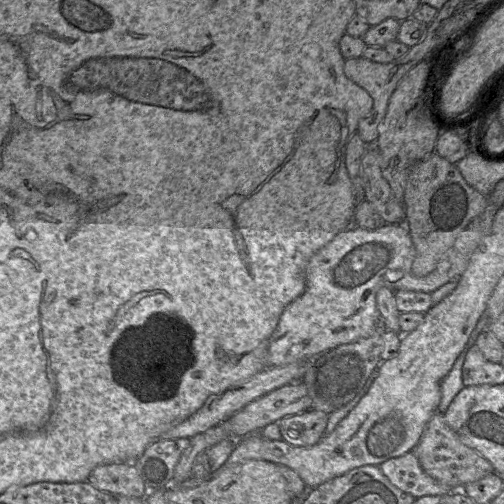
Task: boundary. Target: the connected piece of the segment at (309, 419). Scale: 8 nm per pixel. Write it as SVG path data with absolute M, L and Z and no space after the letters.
M308 410L276 421L282 440L290 445L309 447L325 435L329 414L322 411Z

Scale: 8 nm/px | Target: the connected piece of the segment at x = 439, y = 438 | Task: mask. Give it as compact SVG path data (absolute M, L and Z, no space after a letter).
M439 412L427 423L413 452L429 476L450 486L453 490L460 490L467 483L495 472L494 467L486 458L461 442L458 435L445 422L443 414Z

